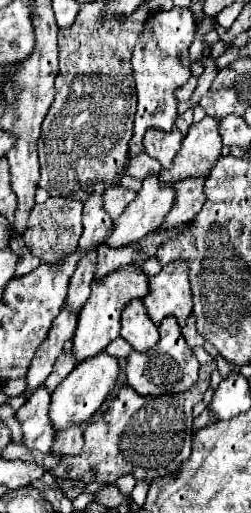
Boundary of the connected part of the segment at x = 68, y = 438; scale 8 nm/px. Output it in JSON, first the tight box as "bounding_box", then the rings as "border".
{"bounding_box":[53,426,83,456],"border":[[[71,426],[71,428],[65,428],[63,432],[57,432],[55,444],[53,444],[55,452],[59,452],[61,456],[67,456],[67,454],[79,454],[81,448],[83,448],[83,434],[79,426]]]}

